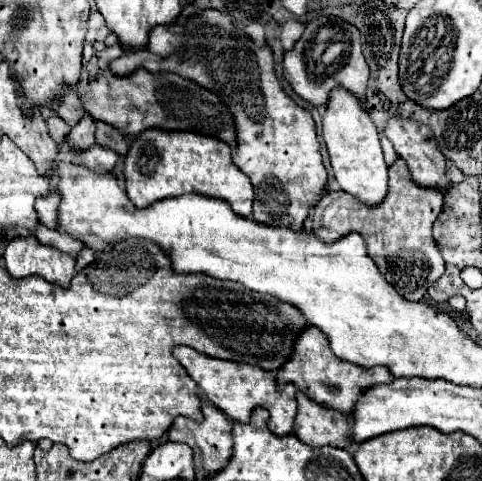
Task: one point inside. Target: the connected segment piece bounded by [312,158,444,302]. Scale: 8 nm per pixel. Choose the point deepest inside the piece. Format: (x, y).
(398, 234)

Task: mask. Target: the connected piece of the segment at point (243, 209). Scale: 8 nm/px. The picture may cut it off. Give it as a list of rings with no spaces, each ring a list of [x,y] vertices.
[[[154,128],[142,132],[140,136],[136,136],[128,150],[124,176],[126,194],[140,210],[164,198],[196,192],[228,202],[242,218],[248,218],[252,214],[254,190],[250,178],[232,162],[232,148],[222,140],[214,140],[202,134],[164,132]]]

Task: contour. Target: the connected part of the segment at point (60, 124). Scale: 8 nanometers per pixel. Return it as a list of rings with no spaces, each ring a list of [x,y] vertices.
[[[52,116],[52,118],[46,120],[46,124],[48,124],[48,130],[50,130],[50,136],[52,136],[54,140],[58,140],[58,144],[60,144],[62,150],[66,150],[66,146],[64,146],[64,142],[66,142],[64,136],[68,134],[66,122],[64,122],[62,118],[58,118],[58,116]]]

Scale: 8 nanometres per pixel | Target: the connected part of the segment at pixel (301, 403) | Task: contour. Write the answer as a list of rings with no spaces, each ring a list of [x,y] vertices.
[[[298,394],[298,414],[294,422],[294,434],[308,446],[334,446],[346,448],[352,444],[348,418],[336,410],[322,410],[314,406],[304,394]]]

